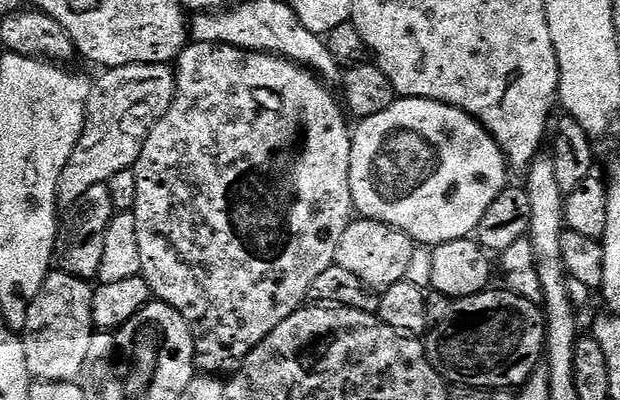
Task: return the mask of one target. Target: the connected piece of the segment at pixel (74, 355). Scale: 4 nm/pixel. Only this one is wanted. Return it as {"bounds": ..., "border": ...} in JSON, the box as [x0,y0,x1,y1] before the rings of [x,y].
{"bounds":[20,270,96,383],"border":[[[51,270],[40,293],[30,303],[28,321],[20,333],[24,357],[35,380],[65,383],[77,380],[80,369],[84,369],[84,357],[88,357],[88,345],[92,345],[96,333],[92,317],[93,296],[94,287],[87,280]]]}

